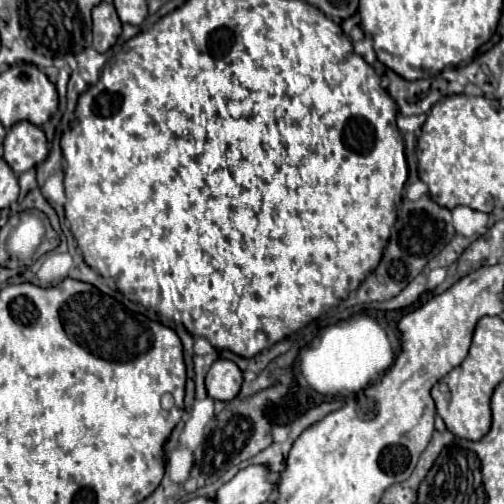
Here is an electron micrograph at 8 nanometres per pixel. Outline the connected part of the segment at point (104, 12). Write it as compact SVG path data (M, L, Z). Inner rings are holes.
M102 1L92 9L92 31L94 31L94 49L98 53L106 53L116 43L118 35L122 33L122 23L112 3Z

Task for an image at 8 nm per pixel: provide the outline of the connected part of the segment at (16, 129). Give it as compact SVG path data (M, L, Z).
M22 121L8 131L4 139L4 161L16 175L34 169L46 157L48 157L46 135L40 127Z

